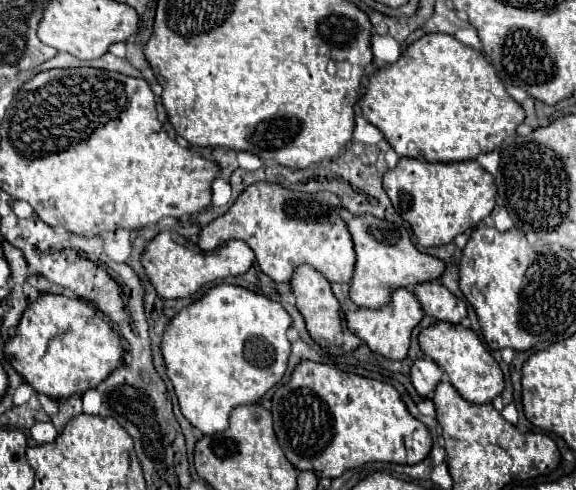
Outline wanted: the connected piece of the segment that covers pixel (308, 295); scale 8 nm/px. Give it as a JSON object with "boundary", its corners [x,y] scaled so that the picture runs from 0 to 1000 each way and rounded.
{"boundary":[[[523,543],[523,547],[516,547],[516,555],[505,567],[505,584],[509,584],[512,608],[516,608],[516,629],[530,649],[533,673],[536,673],[540,690],[561,714],[568,714],[578,727],[589,727],[589,722],[599,722],[599,718],[613,718],[630,702],[616,682],[609,682],[602,669],[595,669],[592,624],[589,624],[585,608],[575,596],[575,580],[561,567],[561,559],[554,559],[540,543]]]}

